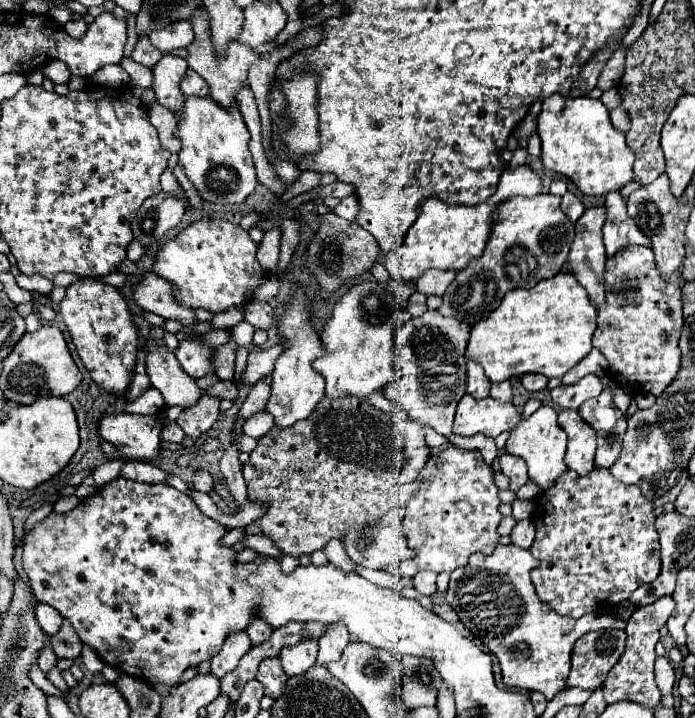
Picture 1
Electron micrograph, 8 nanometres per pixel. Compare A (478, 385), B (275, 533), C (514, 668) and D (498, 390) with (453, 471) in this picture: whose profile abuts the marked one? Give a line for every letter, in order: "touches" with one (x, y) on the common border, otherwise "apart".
A: apart
B: touches (388, 502)
C: touches (484, 552)
D: apart

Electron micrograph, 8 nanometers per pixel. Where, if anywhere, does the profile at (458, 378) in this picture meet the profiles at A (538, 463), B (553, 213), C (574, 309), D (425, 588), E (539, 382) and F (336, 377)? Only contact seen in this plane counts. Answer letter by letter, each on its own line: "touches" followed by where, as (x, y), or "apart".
A: apart
B: touches (454, 317)
C: touches (467, 343)
D: apart
E: apart
F: touches (394, 372)

